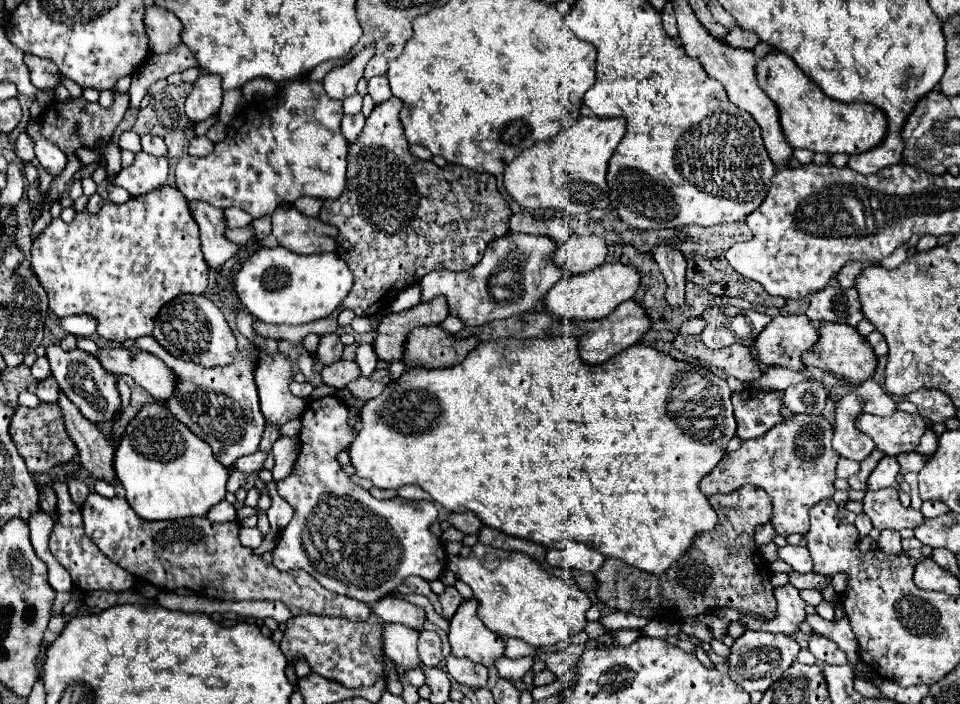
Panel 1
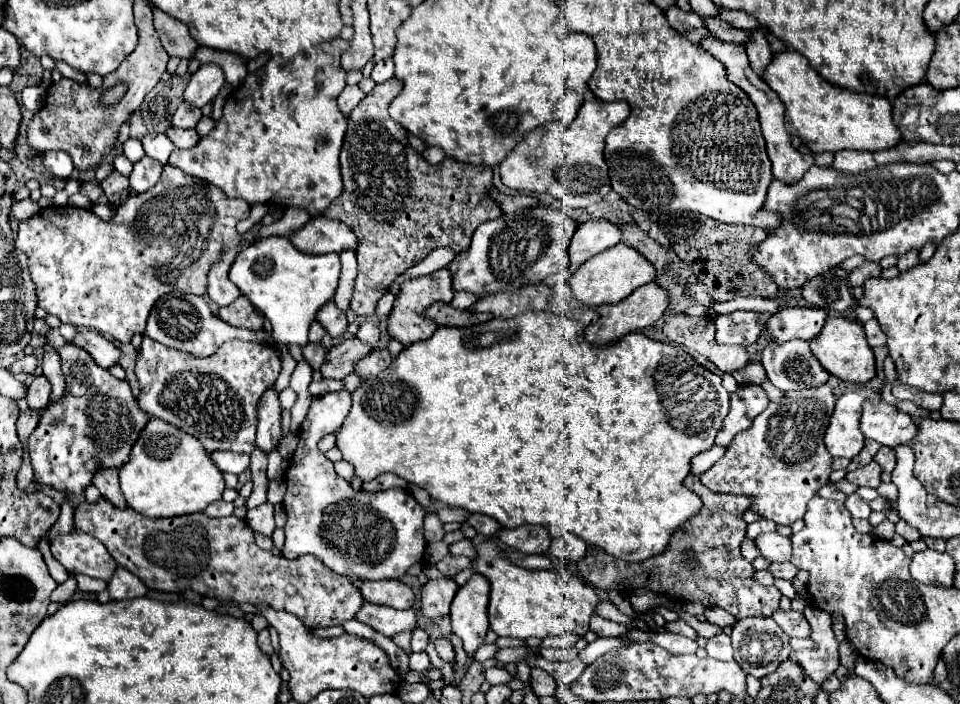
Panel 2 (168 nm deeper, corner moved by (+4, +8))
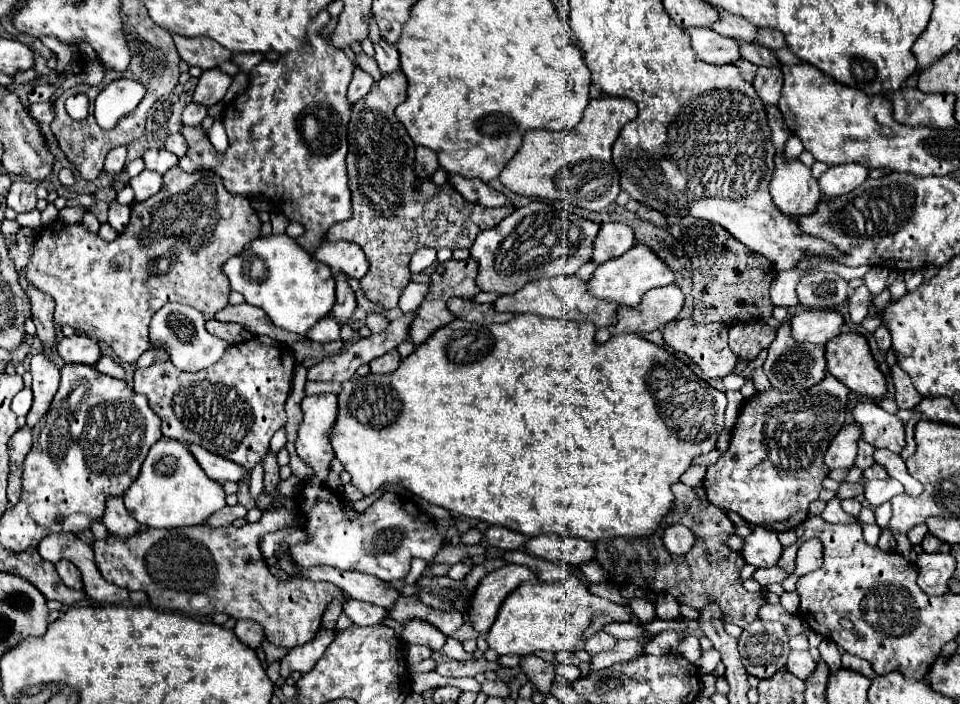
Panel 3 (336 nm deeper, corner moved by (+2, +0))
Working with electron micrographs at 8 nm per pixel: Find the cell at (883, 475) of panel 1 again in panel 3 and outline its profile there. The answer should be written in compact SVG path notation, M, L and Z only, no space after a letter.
M842 483L840 485L840 489L838 489L838 493L836 493L836 497L838 499L850 499L850 497L858 497L858 495L862 495L864 493L864 487L860 485L860 483Z

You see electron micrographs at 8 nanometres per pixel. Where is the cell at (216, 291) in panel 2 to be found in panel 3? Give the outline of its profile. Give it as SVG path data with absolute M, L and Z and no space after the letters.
M248 303L226 305L222 311L218 311L214 315L214 319L224 321L224 323L238 323L254 335L268 335L280 343L286 343L286 345L294 345L304 339L304 337L296 337L296 333L276 329L276 325L272 325L270 317L264 311L260 311L258 307L252 307Z

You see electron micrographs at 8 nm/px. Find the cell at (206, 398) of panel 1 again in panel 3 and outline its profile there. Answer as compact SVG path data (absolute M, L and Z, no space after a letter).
M256 335L250 341L230 345L216 365L198 373L178 371L170 361L136 369L132 389L148 397L148 403L162 419L164 437L198 443L250 471L268 453L272 435L286 425L284 403L294 367L296 359L288 345Z

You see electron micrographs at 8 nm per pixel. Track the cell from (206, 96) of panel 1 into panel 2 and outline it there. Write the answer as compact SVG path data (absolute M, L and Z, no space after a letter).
M200 65L200 69L192 75L186 91L184 91L184 101L194 105L194 107L204 107L210 103L220 87L224 85L224 71L218 65Z

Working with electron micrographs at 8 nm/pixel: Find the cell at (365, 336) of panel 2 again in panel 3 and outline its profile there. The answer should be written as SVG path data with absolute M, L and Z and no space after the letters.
M368 313L368 317L366 317L366 325L372 329L372 333L384 331L388 327L388 323L390 321L384 315L380 315L380 313Z

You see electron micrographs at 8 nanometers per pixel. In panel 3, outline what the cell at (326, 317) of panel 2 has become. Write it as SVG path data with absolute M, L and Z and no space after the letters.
M336 273L336 303L334 303L332 315L340 325L344 325L350 321L354 309L356 309L356 297L352 287L348 285L348 277L342 273Z

